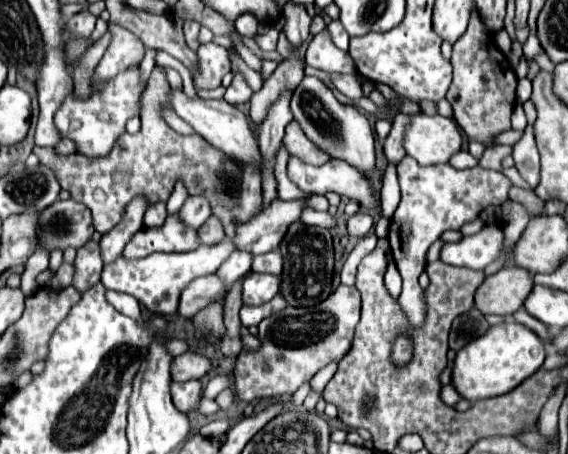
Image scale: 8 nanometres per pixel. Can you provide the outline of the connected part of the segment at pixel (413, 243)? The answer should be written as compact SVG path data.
M410 155L398 165L400 181L400 205L390 221L388 241L392 249L394 263L402 275L402 293L398 297L404 313L414 327L424 323L424 289L418 285L418 277L426 267L428 247L448 229L460 229L464 223L474 221L486 207L502 205L508 199L510 179L502 171L482 169L480 165L472 169L454 169L452 165L430 165L420 167Z

